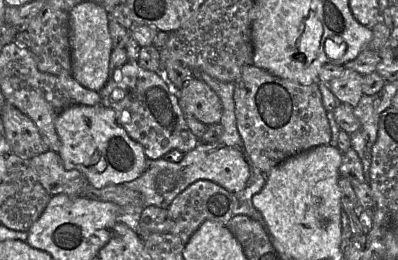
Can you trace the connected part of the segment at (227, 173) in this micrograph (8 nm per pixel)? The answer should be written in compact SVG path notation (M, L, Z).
M191 69L193 71L193 74L194 74L194 77L205 82L220 98L221 100L221 103L222 103L222 106L223 106L223 116L222 116L222 119L221 119L221 124L223 126L223 133L222 135L219 137L219 139L216 141L216 142L213 142L213 143L204 143L204 142L200 142L197 147L195 147L193 150L185 153L183 159L177 163L175 162L172 162L172 161L168 161L166 159L146 159L146 165L145 165L145 171L143 172L143 174L138 177L137 179L131 181L131 182L128 182L126 184L120 184L120 185L126 185L127 187L129 187L130 189L138 192L141 194L142 198L143 198L143 201L144 201L144 206L149 206L149 205L152 205L152 206L157 206L157 207L160 207L160 208L166 208L168 209L168 207L170 206L171 202L174 200L174 198L180 194L183 190L185 190L189 185L191 185L192 183L194 183L195 181L197 180L210 180L210 181L213 181L219 185L221 185L222 187L224 187L225 189L227 189L231 194L232 194L232 203L233 203L233 213L234 214L238 214L240 213L240 215L247 215L255 220L257 220L258 222L260 222L260 224L263 226L264 230L266 231L266 233L268 233L268 235L270 235L270 232L268 230L268 227L266 225L266 222L262 216L262 214L254 207L253 203L252 203L252 197L258 193L265 185L265 182L266 182L266 173L263 173L254 163L253 161L251 160L251 158L249 157L246 149L245 149L245 146L244 146L244 143L243 143L243 140L238 132L238 128L237 128L237 120L236 120L236 114L235 114L235 102L234 102L234 90L235 90L235 83L233 82L222 82L222 81L219 81L219 80L216 80L214 79L213 77L211 77L209 74L207 74L206 72L204 71L201 71L199 69Z

